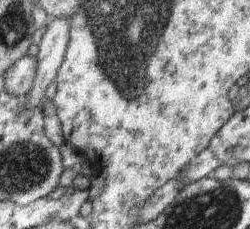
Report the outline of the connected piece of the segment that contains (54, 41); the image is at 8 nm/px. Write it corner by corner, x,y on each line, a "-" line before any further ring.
53,17
44,28
39,44
37,71
32,90
26,95
26,107
42,106
46,88
57,77
69,43
71,24
68,17

